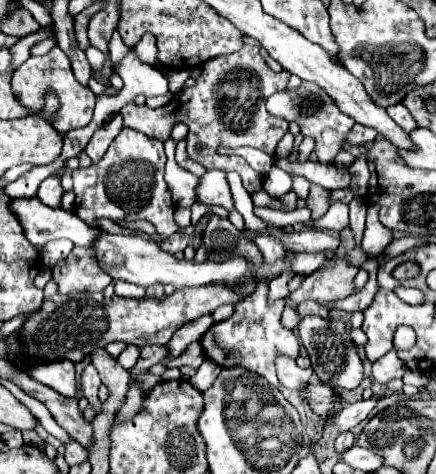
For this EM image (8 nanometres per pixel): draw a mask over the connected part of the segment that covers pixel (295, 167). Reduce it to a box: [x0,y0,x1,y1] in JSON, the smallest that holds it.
[275,158,351,190]

